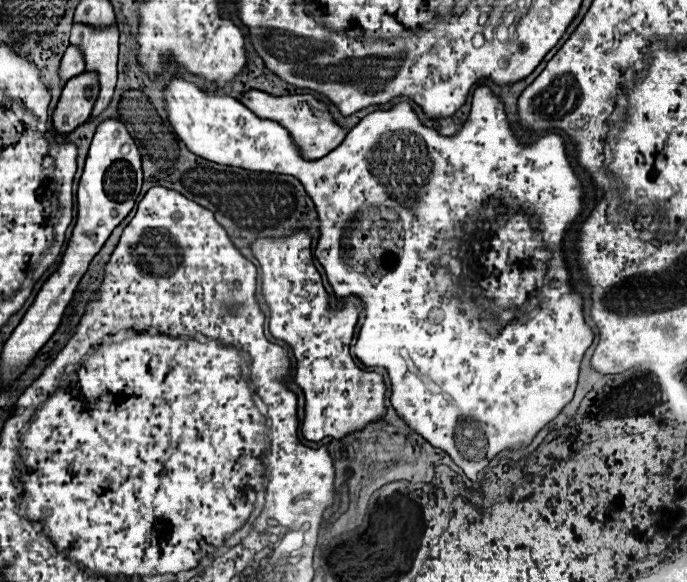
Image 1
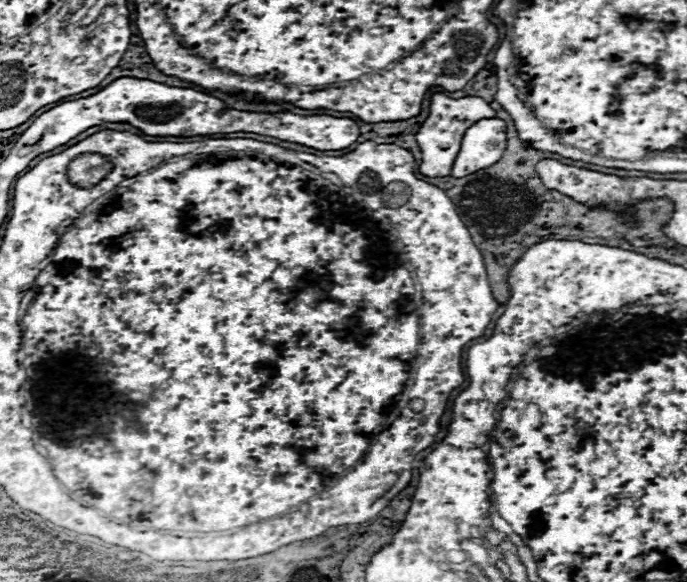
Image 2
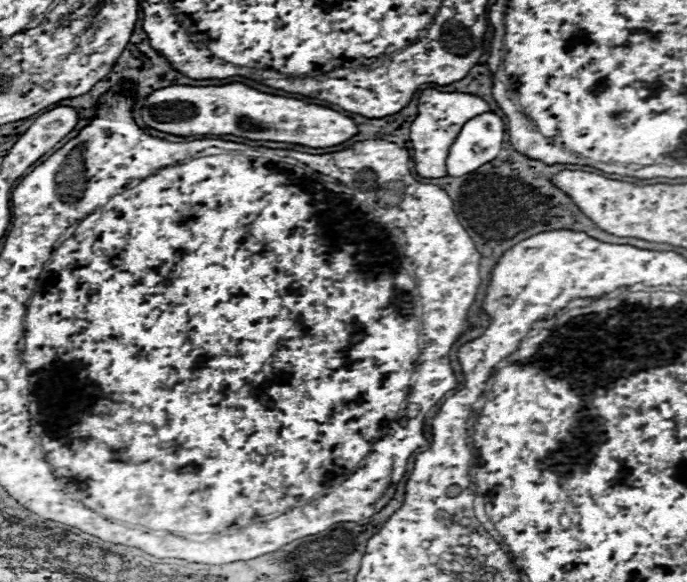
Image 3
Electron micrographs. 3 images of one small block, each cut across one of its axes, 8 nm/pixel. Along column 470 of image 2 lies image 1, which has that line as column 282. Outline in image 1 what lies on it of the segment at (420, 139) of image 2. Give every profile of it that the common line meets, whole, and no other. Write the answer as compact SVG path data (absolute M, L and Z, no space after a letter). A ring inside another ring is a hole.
M250 90L246 96L242 96L242 104L246 104L260 118L270 118L270 120L286 126L306 158L322 158L322 156L326 156L330 150L340 146L342 138L346 138L346 134L348 134L346 128L342 128L342 126L338 126L334 122L332 114L328 110L328 104L324 104L322 100L316 100L312 94L278 96L276 98L276 96L270 96L266 92Z

